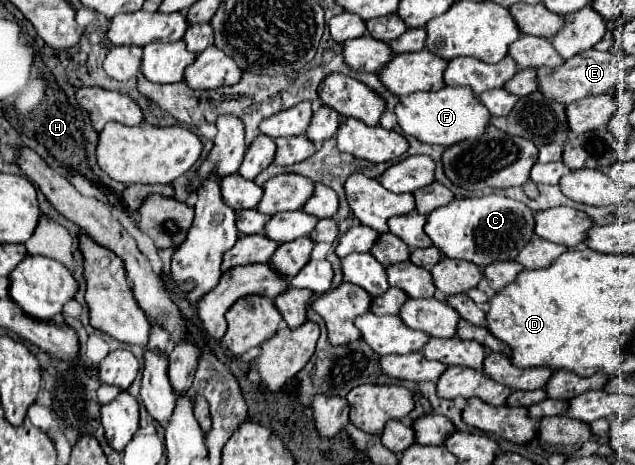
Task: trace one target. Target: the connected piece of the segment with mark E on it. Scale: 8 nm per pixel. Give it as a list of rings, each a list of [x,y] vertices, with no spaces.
[[[591,48],[591,50],[585,50],[585,52],[565,60],[557,68],[547,68],[547,66],[537,68],[537,84],[545,98],[549,98],[553,102],[561,102],[561,104],[571,104],[585,96],[607,94],[617,84],[617,72],[619,72],[617,62],[619,60],[615,54],[599,52],[599,50]]]

